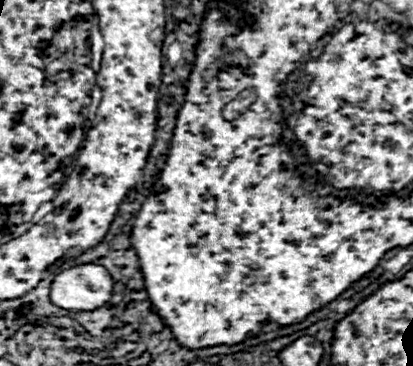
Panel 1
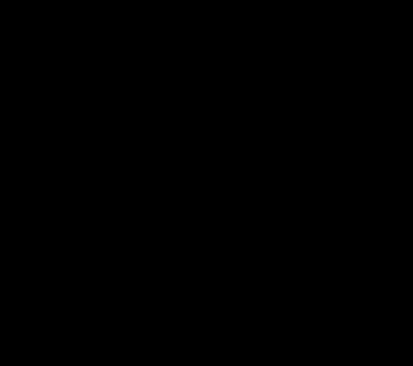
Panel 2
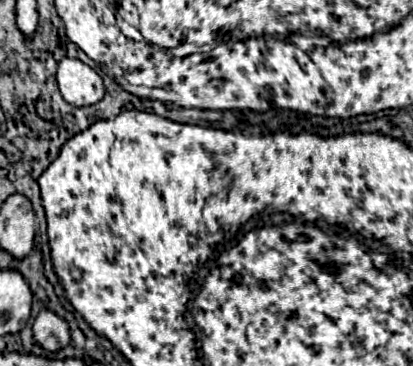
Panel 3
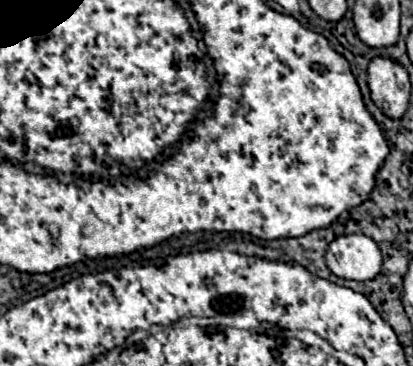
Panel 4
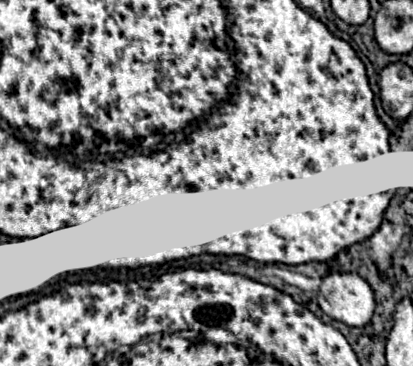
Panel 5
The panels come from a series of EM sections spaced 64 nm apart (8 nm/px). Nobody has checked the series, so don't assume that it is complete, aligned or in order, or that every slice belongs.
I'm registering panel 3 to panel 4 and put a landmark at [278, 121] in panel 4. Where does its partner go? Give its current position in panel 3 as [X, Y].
[126, 237]

